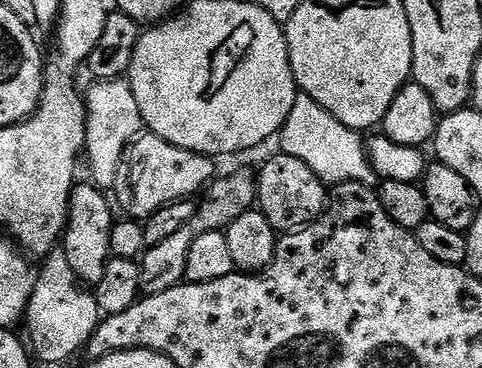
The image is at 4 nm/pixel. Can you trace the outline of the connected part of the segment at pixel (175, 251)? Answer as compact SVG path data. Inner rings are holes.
M237 171L234 175L214 178L213 182L201 192L195 203L193 216L167 241L150 246L139 260L141 268L141 289L145 295L158 295L176 287L185 279L187 269L187 249L191 249L193 238L208 231L219 231L231 226L243 212L254 206L257 197L257 184L254 172Z

